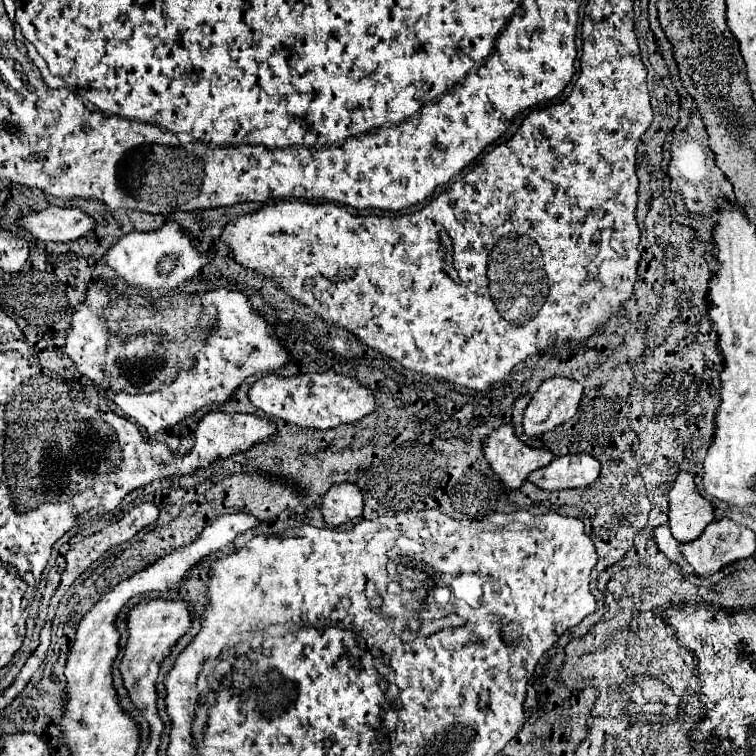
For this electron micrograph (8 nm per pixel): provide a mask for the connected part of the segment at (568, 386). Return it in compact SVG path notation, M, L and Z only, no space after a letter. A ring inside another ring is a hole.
M566 377L546 379L524 411L524 433L536 437L572 419L580 407L582 385Z

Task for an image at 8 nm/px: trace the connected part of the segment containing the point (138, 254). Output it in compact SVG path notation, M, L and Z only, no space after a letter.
M166 223L158 231L132 231L120 237L104 255L104 263L116 271L126 285L136 287L142 295L150 295L154 291L170 291L186 283L190 277L200 271L210 259L210 251L200 253L196 245L190 243L190 237L176 225Z

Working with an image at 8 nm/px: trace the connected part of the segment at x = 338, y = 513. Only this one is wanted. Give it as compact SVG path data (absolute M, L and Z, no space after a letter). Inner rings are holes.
M344 481L328 489L328 493L322 499L320 511L324 515L324 521L336 527L336 525L342 525L342 523L348 523L360 517L362 507L364 503L362 503L360 489L354 483Z

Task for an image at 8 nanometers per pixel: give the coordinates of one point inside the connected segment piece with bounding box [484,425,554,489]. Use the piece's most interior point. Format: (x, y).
(512, 460)

